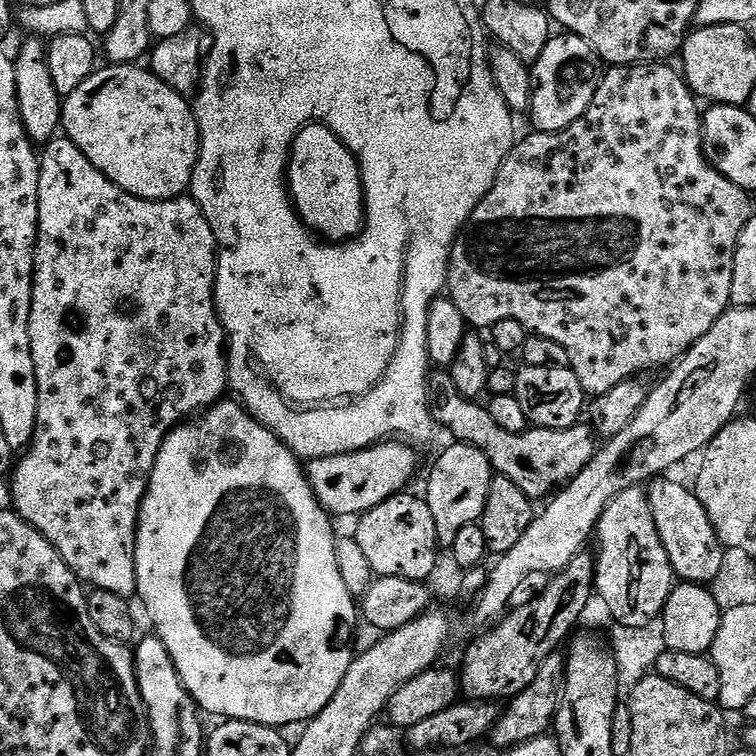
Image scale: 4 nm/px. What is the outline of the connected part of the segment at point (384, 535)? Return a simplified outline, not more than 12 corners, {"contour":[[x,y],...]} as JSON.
{"contour":[[427,499],[355,521],[376,576],[431,581],[442,545]]}

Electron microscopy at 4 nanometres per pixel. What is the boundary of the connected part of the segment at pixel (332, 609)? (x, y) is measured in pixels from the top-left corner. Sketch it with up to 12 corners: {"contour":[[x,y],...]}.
{"contour":[[179,424],[136,596],[205,713],[334,698],[358,604],[305,465]]}

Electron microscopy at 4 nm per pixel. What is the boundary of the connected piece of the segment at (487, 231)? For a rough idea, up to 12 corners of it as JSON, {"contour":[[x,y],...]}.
{"contour":[[664,62],[517,139],[452,247],[476,330],[595,398],[732,304],[753,197]]}

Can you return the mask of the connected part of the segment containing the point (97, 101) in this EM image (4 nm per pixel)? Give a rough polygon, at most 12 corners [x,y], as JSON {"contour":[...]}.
{"contour":[[144,66],[63,97],[62,132],[143,200],[191,189],[193,105]]}

